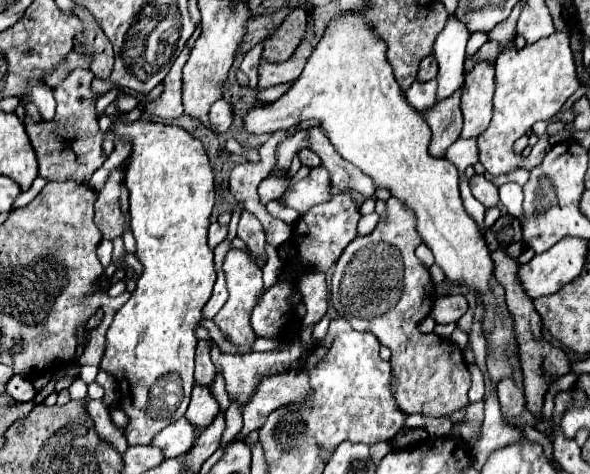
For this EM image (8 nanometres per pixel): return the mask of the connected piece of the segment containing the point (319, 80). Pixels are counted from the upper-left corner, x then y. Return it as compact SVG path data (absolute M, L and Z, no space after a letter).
M337 17L327 25L323 39L309 57L301 77L275 103L253 107L245 115L245 129L261 135L289 129L307 119L317 119L319 129L329 137L341 157L369 175L377 189L387 189L415 213L417 233L433 251L435 263L445 273L447 281L467 287L481 301L483 311L495 313L493 331L483 329L487 339L487 371L497 385L503 377L515 377L511 355L519 357L513 317L507 307L497 305L491 281L495 267L489 257L483 233L467 215L459 197L457 167L447 159L437 159L427 153L431 131L421 113L415 111L403 97L393 69L385 57L383 41L373 35L361 17Z

